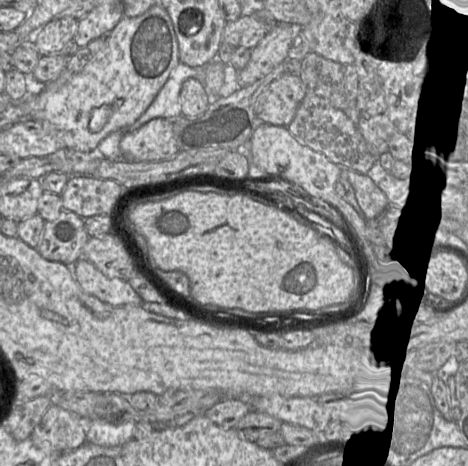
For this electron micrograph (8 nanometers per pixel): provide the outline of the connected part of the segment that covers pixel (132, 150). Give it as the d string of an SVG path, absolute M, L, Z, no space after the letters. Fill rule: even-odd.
M154 118L133 132L126 133L121 142L122 159L136 162L156 162L170 159L180 150L173 131L173 121Z

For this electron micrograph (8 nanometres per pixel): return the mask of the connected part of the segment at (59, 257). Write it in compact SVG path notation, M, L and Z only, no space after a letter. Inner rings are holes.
M63 210L52 221L46 221L37 251L46 260L72 265L83 257L84 246L89 239L84 219Z

